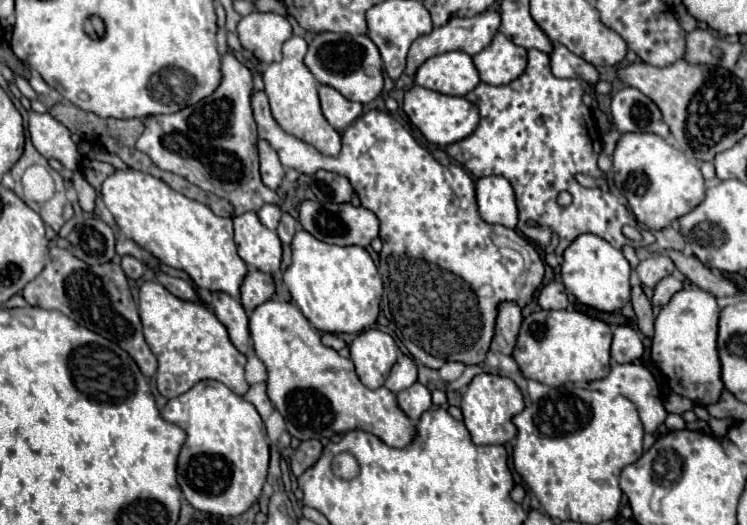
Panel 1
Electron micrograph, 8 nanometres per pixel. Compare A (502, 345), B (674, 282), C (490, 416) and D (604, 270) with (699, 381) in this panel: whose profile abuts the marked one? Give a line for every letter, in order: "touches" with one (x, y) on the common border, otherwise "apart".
A: apart
B: touches (674, 295)
C: apart
D: apart

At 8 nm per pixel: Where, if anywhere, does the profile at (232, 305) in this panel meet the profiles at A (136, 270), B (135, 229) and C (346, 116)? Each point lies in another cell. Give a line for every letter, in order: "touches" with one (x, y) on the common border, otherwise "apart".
A: apart
B: touches (226, 293)
C: apart

